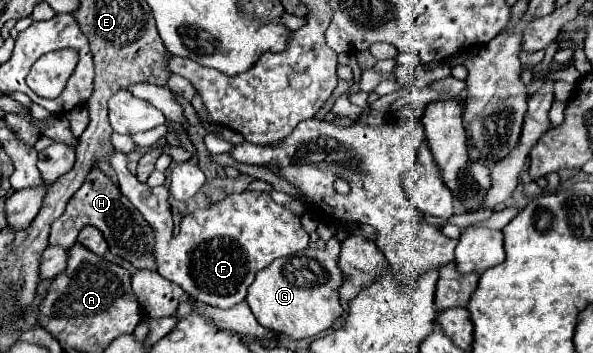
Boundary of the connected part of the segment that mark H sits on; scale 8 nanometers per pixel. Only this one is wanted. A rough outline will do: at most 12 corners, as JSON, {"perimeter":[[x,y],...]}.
{"perimeter":[[101,169],[53,223],[71,247],[85,225],[135,269],[157,271],[155,233]]}

